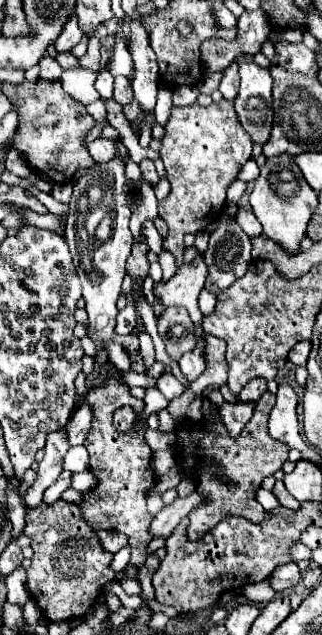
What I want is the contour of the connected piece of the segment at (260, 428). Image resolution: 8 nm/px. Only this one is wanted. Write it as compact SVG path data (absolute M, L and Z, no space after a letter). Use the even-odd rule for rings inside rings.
M266 391L254 409L252 419L246 423L238 437L232 437L218 415L218 407L208 399L202 401L202 419L184 421L176 431L176 443L172 447L176 463L188 475L196 477L196 493L200 493L202 503L190 511L188 519L188 539L198 541L200 533L212 529L226 513L238 513L250 519L252 523L262 523L266 509L256 501L256 491L264 477L274 475L288 461L286 443L276 441L268 433L268 413L274 407L276 395ZM222 477L228 477L232 483L222 483Z

